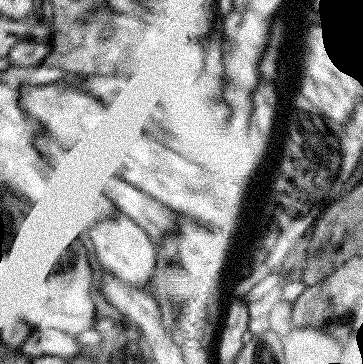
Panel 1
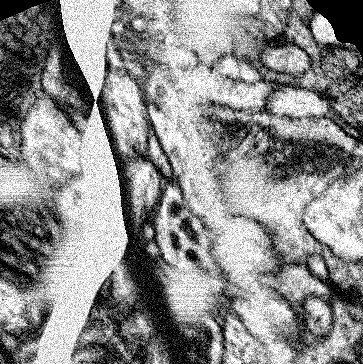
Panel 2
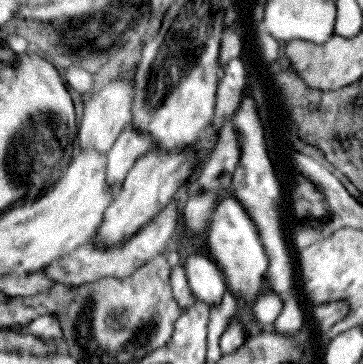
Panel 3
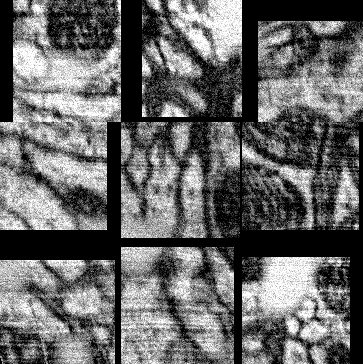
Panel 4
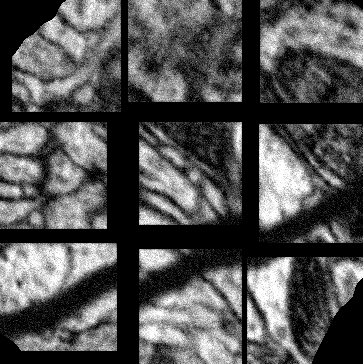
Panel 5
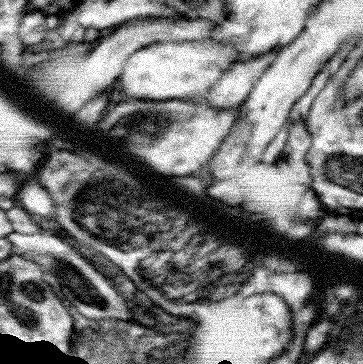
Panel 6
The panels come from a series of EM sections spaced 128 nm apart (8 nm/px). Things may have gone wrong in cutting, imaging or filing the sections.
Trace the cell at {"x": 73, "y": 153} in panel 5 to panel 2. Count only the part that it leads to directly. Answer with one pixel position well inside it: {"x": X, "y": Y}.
{"x": 182, "y": 237}

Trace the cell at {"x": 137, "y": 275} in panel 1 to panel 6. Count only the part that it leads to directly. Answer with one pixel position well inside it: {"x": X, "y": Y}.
{"x": 182, "y": 71}

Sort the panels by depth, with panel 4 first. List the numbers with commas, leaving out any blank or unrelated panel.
4, 6, 1, 3, 2, 5

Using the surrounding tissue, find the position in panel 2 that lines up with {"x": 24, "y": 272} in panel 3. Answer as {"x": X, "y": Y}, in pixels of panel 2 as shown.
{"x": 124, "y": 346}

